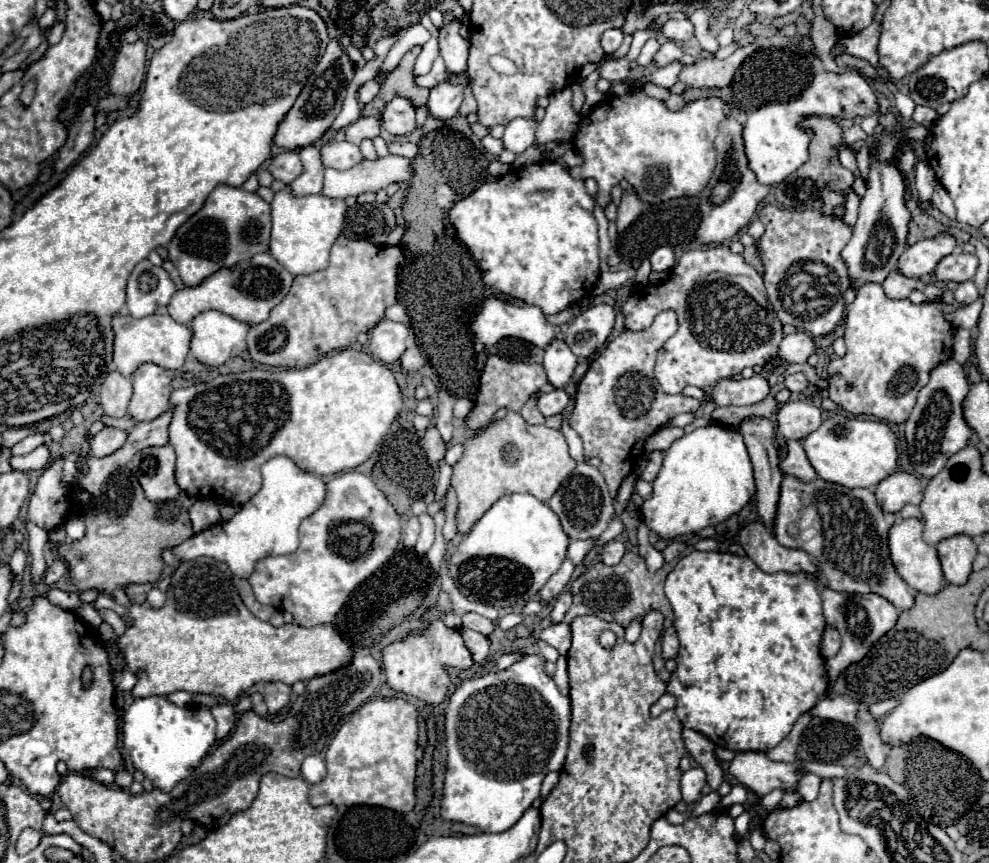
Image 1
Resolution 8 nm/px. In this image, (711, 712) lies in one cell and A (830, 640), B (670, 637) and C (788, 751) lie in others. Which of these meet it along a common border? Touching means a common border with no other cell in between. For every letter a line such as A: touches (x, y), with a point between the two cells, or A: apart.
A: touches (821, 640)
B: touches (679, 640)
C: touches (788, 733)

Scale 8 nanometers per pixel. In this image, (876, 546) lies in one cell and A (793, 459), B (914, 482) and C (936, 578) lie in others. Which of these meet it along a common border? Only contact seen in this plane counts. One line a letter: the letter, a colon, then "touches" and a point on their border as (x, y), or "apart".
A: touches (801, 479)
B: touches (881, 506)
C: touches (893, 562)

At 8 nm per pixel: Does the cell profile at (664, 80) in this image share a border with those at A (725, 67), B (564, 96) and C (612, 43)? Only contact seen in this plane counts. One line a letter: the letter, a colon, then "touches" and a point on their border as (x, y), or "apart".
A: touches (679, 72)
B: apart
C: apart

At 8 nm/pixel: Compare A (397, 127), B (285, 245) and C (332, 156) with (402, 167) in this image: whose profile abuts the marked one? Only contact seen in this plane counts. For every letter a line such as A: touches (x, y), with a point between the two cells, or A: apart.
A: apart
B: touches (331, 197)
C: touches (344, 169)

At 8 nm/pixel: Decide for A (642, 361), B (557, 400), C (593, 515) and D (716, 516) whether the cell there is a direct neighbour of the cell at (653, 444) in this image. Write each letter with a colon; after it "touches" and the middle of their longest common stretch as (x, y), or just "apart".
A: touches (649, 437)
B: apart
C: apart
D: touches (673, 442)

